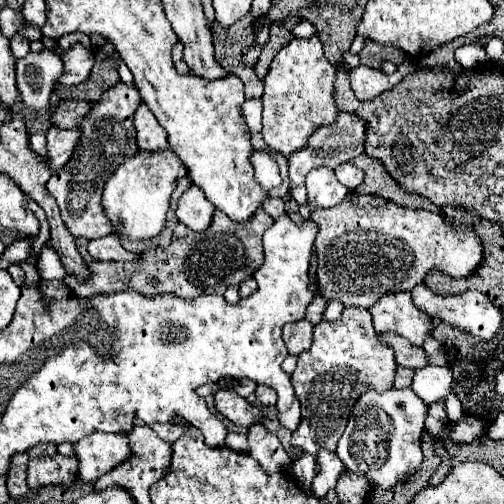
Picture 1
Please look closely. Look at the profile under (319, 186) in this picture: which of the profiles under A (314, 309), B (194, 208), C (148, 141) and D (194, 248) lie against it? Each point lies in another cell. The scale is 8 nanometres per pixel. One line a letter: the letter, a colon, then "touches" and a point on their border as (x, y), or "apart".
A: apart
B: apart
C: apart
D: apart

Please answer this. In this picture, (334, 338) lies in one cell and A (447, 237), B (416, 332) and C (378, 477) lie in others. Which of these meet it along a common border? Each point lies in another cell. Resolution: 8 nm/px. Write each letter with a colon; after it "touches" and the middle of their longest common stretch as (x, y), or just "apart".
A: touches (357, 307)
B: touches (372, 321)
C: touches (353, 406)

